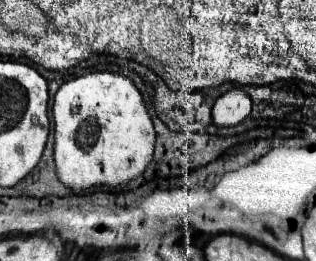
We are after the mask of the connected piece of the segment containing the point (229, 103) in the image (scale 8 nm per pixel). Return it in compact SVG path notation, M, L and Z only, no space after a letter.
M230 89L216 99L212 107L212 121L224 127L238 125L250 115L250 111L252 111L252 99L240 89Z

